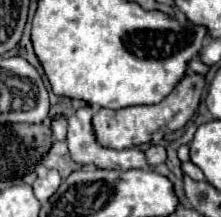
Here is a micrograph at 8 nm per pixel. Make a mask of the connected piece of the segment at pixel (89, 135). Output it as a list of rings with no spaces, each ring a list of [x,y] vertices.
[[[85,106],[79,108],[69,118],[69,132],[67,132],[67,144],[71,158],[85,166],[95,164],[97,168],[111,168],[111,170],[131,170],[131,168],[145,168],[145,154],[137,148],[125,148],[125,150],[113,150],[105,148],[97,142],[95,130],[93,130],[93,108]]]

